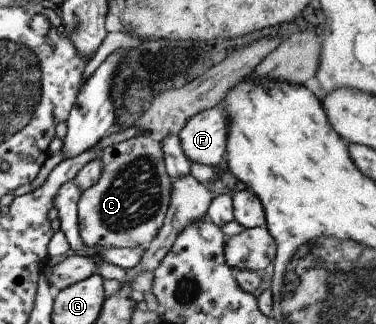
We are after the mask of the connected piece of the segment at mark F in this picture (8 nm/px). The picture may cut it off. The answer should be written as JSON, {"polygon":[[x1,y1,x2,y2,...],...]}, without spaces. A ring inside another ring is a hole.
{"polygon":[[220,105,204,109,184,124,177,134,182,154,192,164,216,166,225,156,228,118]]}

